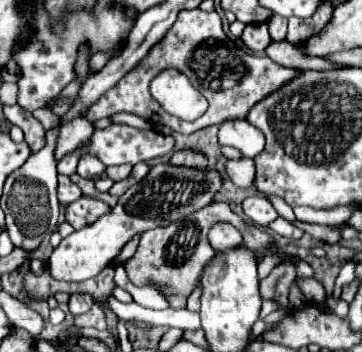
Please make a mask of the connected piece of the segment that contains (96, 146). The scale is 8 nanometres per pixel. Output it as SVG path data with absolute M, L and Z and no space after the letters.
M112 124L104 130L96 130L94 136L92 136L92 142L88 146L84 146L82 150L62 158L56 166L56 170L58 170L58 174L72 176L76 172L76 166L78 166L78 160L80 160L82 154L94 154L106 166L110 166L110 164L124 164L124 162L130 162L130 164L146 162L146 160L152 160L152 158L158 158L158 156L166 156L172 150L174 150L174 138L170 138L170 136L164 136L156 130L138 130L138 128L124 126L124 124Z

